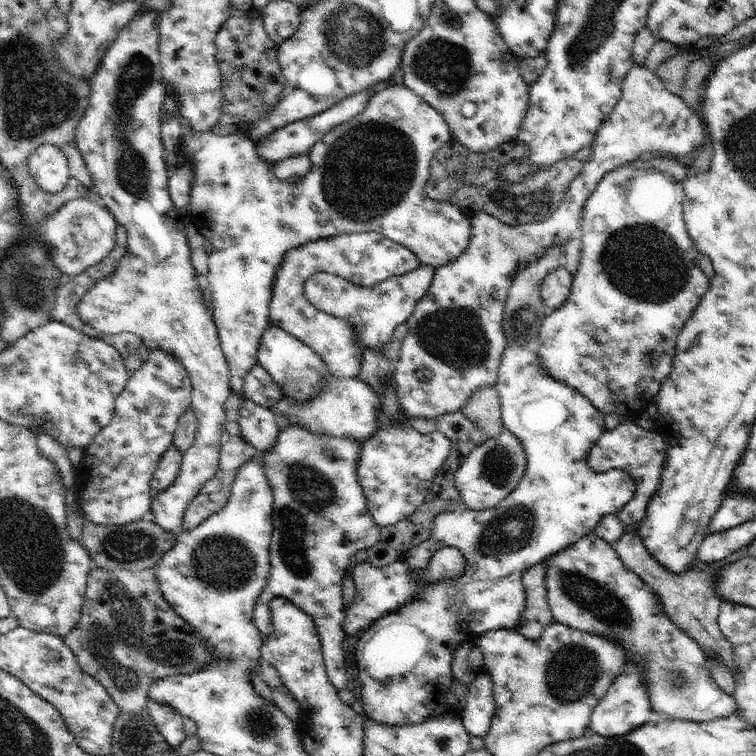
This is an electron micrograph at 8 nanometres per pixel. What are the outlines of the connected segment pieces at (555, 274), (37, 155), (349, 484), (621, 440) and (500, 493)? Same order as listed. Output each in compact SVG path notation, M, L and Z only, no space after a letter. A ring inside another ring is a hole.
M561 264L556 270L552 270L542 282L540 296L549 312L562 308L568 300L574 280L570 273L564 264Z
M42 144L28 159L29 173L46 194L58 194L70 180L68 158L60 148Z
M280 418L280 434L270 452L264 456L264 472L273 490L274 506L272 508L272 538L270 543L270 578L268 584L258 598L254 612L254 626L264 637L270 636L274 630L270 602L275 598L284 598L298 606L304 614L310 616L317 628L322 647L323 661L328 680L336 690L346 689L348 678L344 666L344 620L345 606L342 603L343 579L350 568L353 557L358 550L372 548L380 536L380 527L368 512L368 504L358 484L356 468L360 458L361 442L354 438L336 438L328 434L312 434L300 424L287 424Z
M625 421L613 430L606 430L597 440L596 444L588 452L588 466L602 474L604 471L620 469L628 472L636 485L634 496L618 512L618 518L623 525L636 525L644 520L646 507L650 498L658 492L660 488L660 478L662 478L662 468L666 462L667 442L664 437L655 430L645 430L636 425L633 421Z
M503 427L498 438L487 438L478 444L460 464L454 476L454 486L466 508L484 511L496 507L508 494L516 490L526 472L526 450L522 442Z

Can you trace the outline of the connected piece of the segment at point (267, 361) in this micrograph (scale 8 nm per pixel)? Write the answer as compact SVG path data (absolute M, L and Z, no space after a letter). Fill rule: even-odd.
M271 325L266 328L260 340L257 352L257 363L272 376L272 380L280 386L282 395L294 398L298 404L310 402L320 396L322 386L328 378L328 369L322 359L302 341L290 336L282 328Z

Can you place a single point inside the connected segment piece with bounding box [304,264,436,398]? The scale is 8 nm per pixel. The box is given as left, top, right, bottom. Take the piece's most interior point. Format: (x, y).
(375, 312)

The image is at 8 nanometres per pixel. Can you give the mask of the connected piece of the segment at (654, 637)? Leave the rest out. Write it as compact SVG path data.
M590 532L590 534L582 536L576 544L572 544L572 546L568 546L568 548L564 548L564 550L560 550L560 552L548 556L548 558L544 558L544 561L546 561L546 590L548 590L548 604L550 605L550 610L555 622L566 624L566 626L570 626L570 628L574 628L574 630L580 630L580 632L588 632L588 634L598 634L598 636L610 638L612 642L620 644L620 646L626 650L626 666L622 668L623 671L626 670L628 666L642 664L644 670L646 670L644 680L646 680L646 686L648 686L648 694L650 694L650 702L652 702L652 710L654 712L658 712L660 716L666 719L680 719L696 722L711 721L732 716L732 714L740 715L740 712L738 712L738 704L736 704L734 697L726 694L726 692L716 684L711 672L710 662L708 658L706 658L704 650L668 618L668 615L664 612L663 606L658 604L658 596L655 592L640 578L640 576L622 564L620 558L618 558L618 554L616 554L616 551L612 548L610 543L602 540L596 533Z

